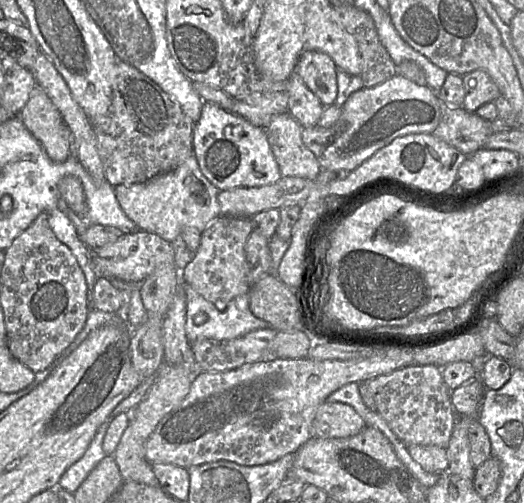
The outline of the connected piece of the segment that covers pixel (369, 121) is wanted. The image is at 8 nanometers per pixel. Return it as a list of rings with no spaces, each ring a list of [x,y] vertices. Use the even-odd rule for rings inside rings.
[[[398,75],[375,87],[364,87],[352,93],[341,107],[341,115],[331,127],[314,126],[302,129],[302,141],[315,155],[323,171],[348,173],[398,137],[409,134],[432,134],[441,117],[439,99],[432,89],[426,84],[419,85]]]

